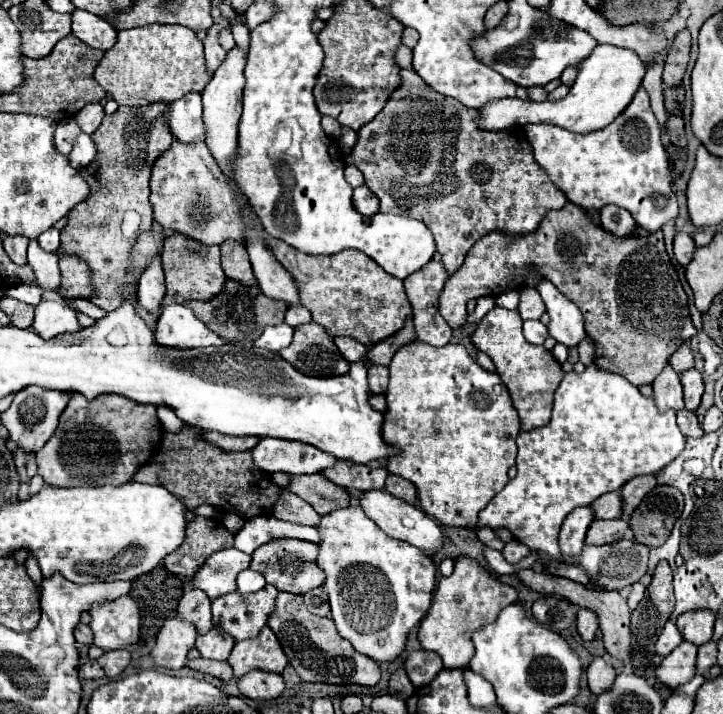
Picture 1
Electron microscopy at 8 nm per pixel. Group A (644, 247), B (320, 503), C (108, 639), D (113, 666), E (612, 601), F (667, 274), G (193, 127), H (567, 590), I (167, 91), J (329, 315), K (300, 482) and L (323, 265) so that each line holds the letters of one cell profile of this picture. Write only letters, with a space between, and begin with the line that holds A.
A F
B K
C
D
E H
G
I
J L

